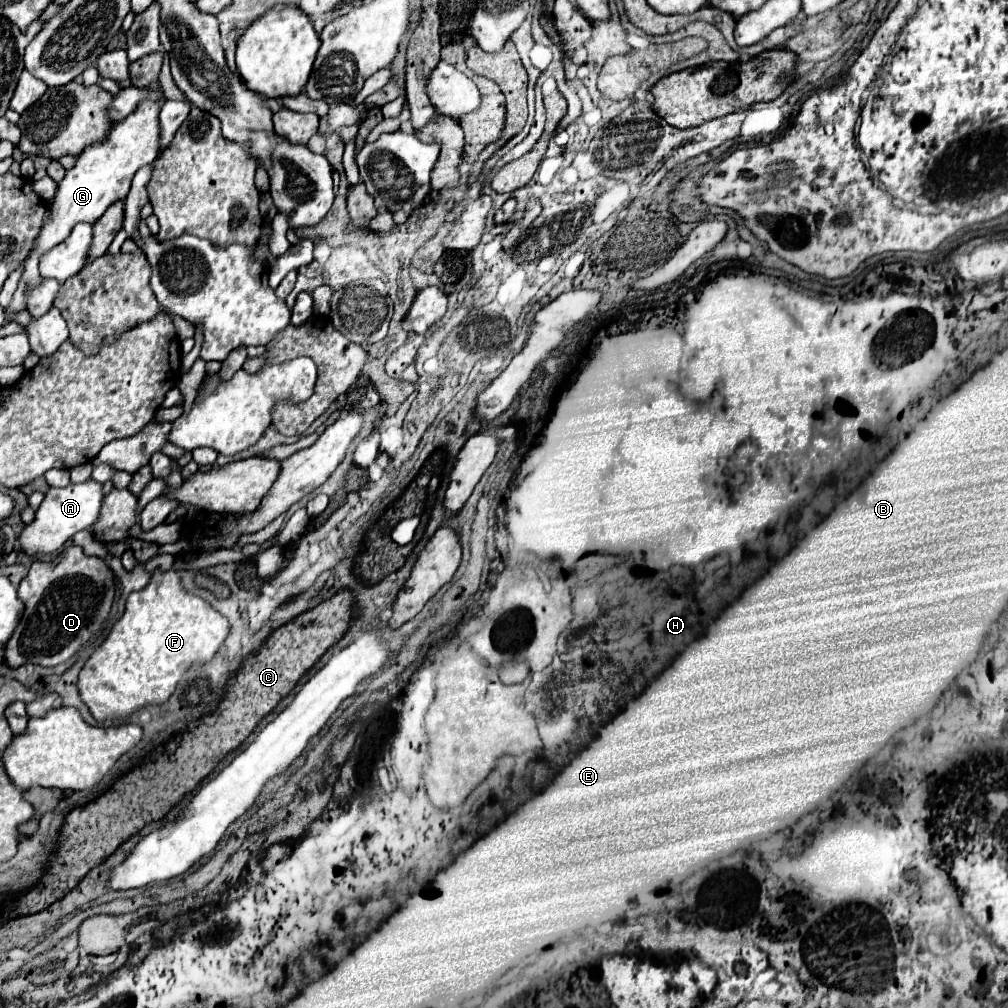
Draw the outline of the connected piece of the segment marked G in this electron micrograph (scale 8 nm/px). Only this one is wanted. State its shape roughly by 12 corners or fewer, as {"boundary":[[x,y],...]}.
{"boundary":[[156,93],[58,183],[6,323],[44,281],[40,257],[128,195],[158,157]]}

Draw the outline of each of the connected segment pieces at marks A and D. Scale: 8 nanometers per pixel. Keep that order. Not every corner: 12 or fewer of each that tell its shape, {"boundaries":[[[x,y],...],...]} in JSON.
{"boundaries":[[[102,483],[50,489],[20,533],[28,555],[52,555],[90,529]],[[70,545],[20,581],[6,663],[54,667],[102,629],[116,593]]]}

